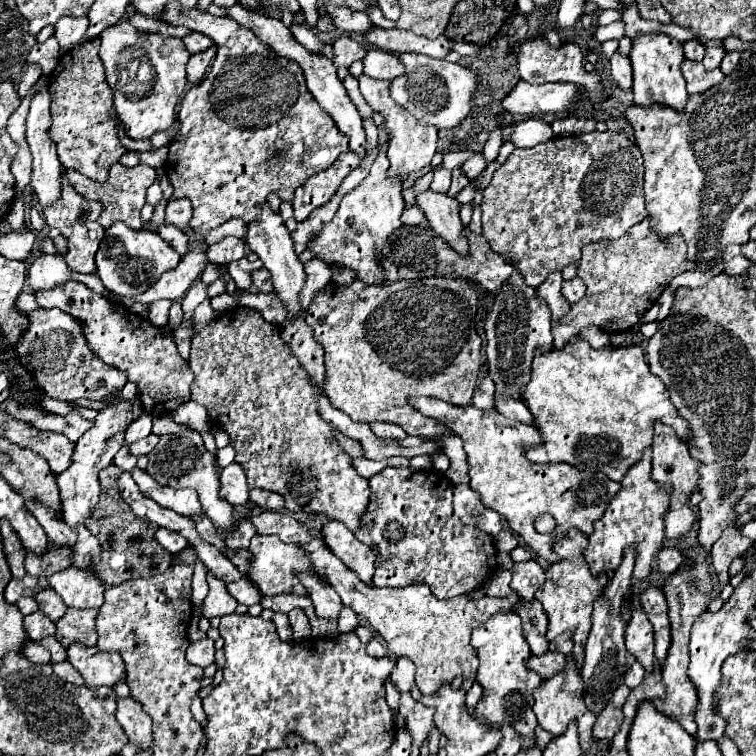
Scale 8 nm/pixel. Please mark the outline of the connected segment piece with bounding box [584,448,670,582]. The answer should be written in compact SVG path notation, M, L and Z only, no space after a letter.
M646 448L642 460L634 464L634 468L628 470L624 480L620 482L620 490L608 504L604 518L594 522L594 532L588 538L588 546L584 550L584 560L588 562L594 574L616 570L622 562L624 548L636 548L638 558L634 566L634 582L648 578L654 554L662 548L662 538L664 538L662 514L666 514L670 500L670 484L660 484L650 478L650 468L652 468L650 462L652 462L652 450Z

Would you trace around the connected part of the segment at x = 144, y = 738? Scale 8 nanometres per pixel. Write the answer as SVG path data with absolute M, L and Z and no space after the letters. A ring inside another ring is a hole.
M132 696L120 698L118 700L118 712L116 712L118 722L126 730L130 742L142 744L142 750L150 748L152 742L152 722L148 714L142 710L142 704L134 700Z

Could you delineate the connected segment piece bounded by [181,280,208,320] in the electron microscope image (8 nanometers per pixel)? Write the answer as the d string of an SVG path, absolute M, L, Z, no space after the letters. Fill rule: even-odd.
M197 280L189 289L181 303L184 320L191 319L198 304L208 298L207 289L208 285L201 280Z

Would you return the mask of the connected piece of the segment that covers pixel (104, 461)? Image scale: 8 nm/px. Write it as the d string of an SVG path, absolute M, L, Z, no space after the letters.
M120 390L106 396L108 406L104 406L98 412L98 416L94 418L94 426L86 434L82 434L82 438L76 442L70 468L58 474L56 478L60 488L60 498L62 498L62 516L68 522L68 526L84 522L86 514L90 514L92 510L92 504L98 502L98 496L100 496L98 472L106 468L108 464L112 464L112 458L122 448L124 432L132 424L132 404L126 400L120 400L118 396L120 396Z

